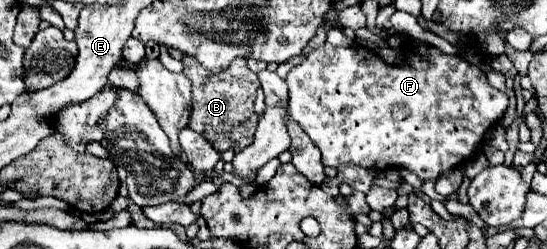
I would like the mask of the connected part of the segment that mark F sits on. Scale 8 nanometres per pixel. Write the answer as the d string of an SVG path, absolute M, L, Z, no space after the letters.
M411 41L405 45L405 59L399 67L387 65L367 47L333 47L323 43L295 65L287 75L289 117L311 137L323 155L323 165L339 167L353 163L369 169L403 167L421 179L437 179L449 169L471 159L483 143L489 127L497 123L509 105L509 97L487 83L485 73L459 55L445 55L441 49Z

